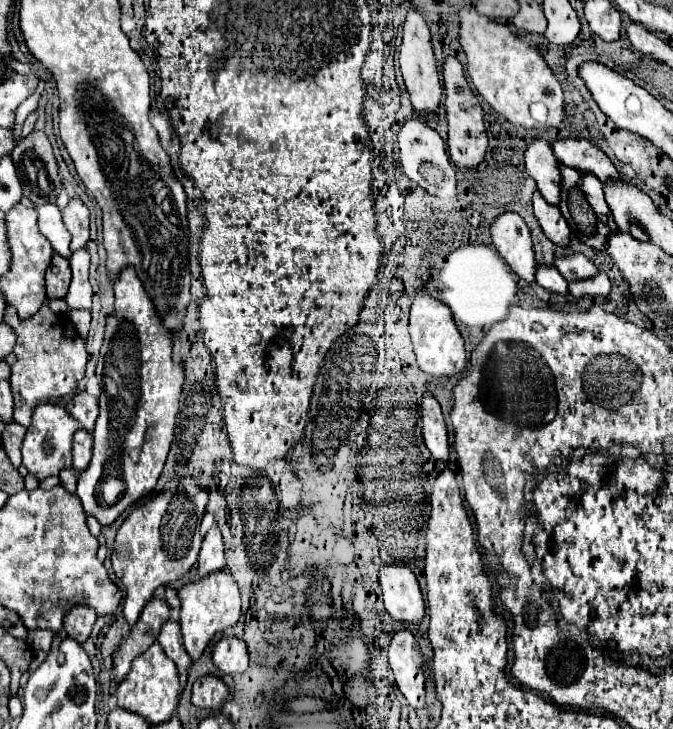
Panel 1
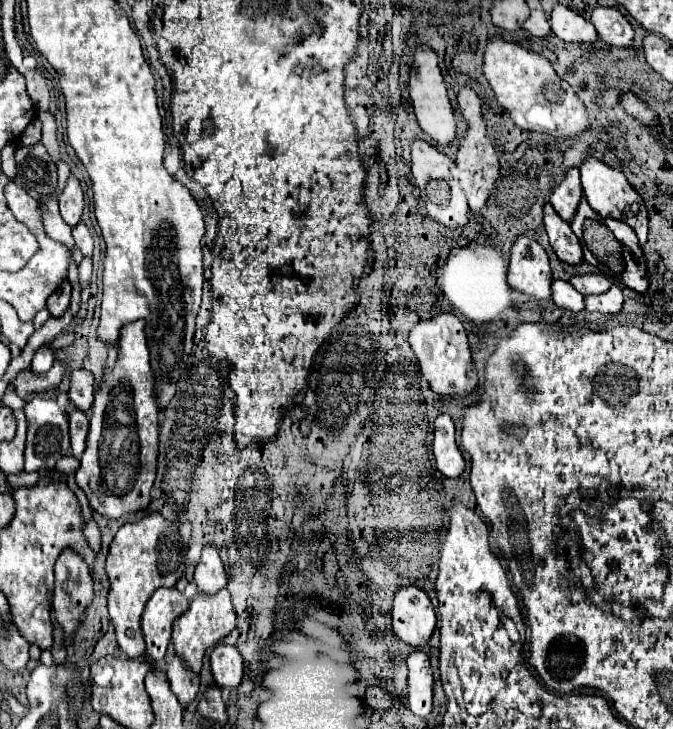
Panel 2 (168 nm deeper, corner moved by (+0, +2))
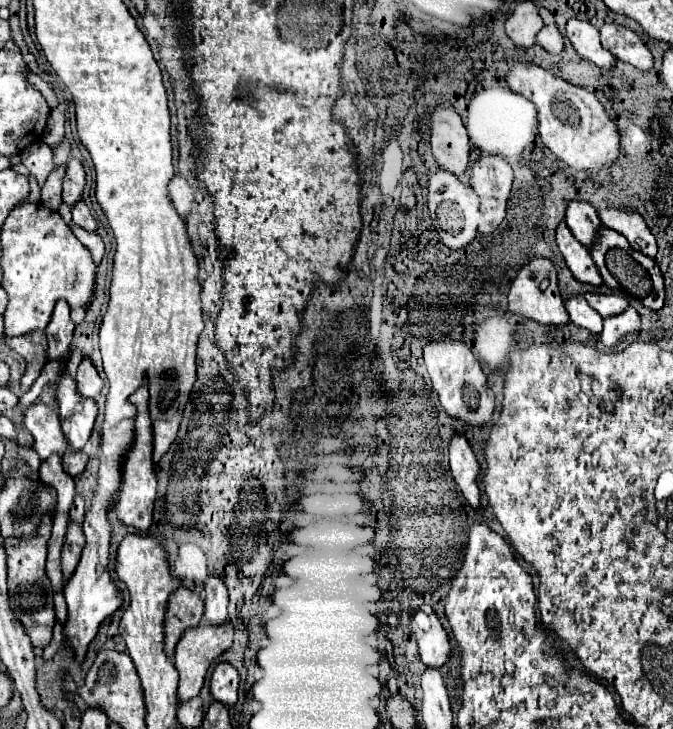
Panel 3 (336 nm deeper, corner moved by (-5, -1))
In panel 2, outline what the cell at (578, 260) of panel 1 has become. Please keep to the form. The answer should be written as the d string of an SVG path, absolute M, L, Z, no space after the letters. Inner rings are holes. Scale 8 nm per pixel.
M573 275L571 277L571 285L583 293L583 295L601 295L605 291L609 291L609 287L613 285L611 277L603 277L603 275Z

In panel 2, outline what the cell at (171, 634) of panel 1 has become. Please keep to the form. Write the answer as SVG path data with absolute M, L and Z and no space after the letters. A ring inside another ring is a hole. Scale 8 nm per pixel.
M177 655L167 665L167 677L171 683L171 691L179 699L181 707L187 707L191 701L195 701L199 693L199 675L185 671L185 663Z

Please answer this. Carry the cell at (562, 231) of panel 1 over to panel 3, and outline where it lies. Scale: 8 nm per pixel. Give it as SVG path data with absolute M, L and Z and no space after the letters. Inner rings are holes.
M560 222L556 228L556 244L566 260L566 266L570 268L576 280L588 282L594 286L602 284L598 268L594 266L594 260L590 258L590 250L584 244L580 244L574 238L574 234L570 234L570 228L566 226L566 222Z

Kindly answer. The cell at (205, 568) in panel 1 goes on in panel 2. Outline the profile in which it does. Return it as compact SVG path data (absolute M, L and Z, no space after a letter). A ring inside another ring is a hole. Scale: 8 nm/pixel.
M211 545L203 547L201 561L195 567L195 583L197 591L203 595L213 595L227 585L227 573L223 569L217 549Z

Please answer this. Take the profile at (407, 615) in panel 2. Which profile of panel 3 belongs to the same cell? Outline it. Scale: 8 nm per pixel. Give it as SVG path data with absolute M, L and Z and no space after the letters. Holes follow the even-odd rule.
M422 606L412 612L412 634L416 636L420 658L426 666L438 668L446 664L450 656L450 642L436 612L430 606Z

